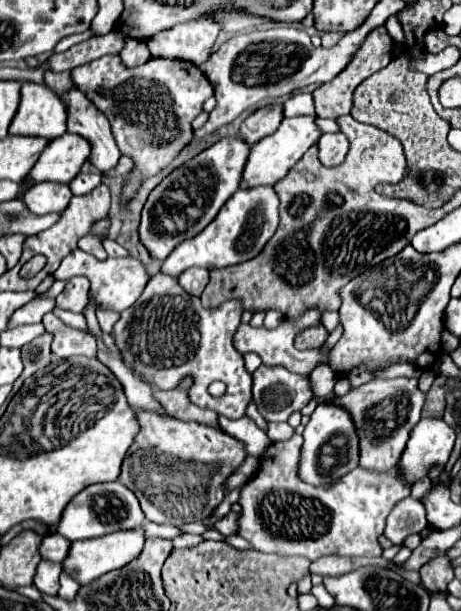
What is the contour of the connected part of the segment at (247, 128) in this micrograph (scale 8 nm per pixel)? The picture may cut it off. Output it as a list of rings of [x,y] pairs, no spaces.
[[[280,103],[266,105],[262,109],[256,109],[252,115],[248,115],[240,127],[240,135],[246,143],[254,145],[266,135],[274,133],[284,119],[284,107]]]

